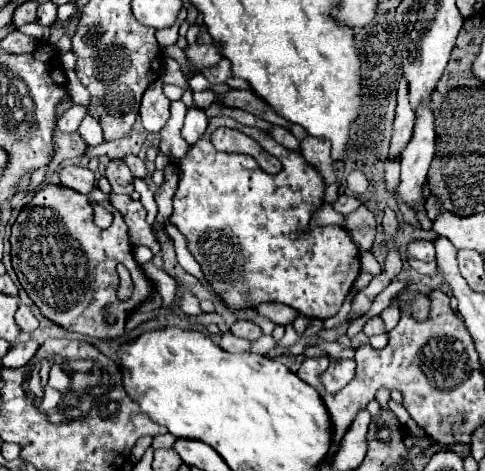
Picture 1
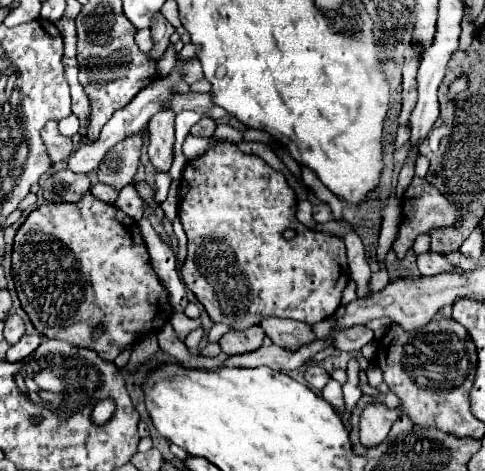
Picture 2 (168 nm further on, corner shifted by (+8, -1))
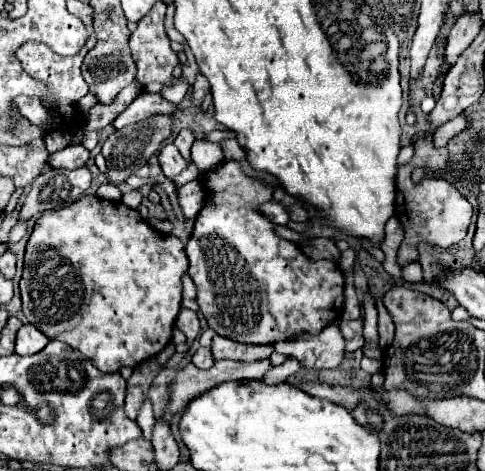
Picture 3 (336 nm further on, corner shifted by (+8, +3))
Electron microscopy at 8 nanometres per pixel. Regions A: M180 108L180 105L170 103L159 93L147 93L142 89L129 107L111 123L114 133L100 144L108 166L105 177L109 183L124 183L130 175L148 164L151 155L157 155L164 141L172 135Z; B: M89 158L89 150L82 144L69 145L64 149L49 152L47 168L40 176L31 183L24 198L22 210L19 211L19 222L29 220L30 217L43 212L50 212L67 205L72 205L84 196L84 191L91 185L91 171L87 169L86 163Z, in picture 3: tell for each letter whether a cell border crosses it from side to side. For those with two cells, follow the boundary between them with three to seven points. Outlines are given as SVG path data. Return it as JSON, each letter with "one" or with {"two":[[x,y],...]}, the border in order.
{"A":{"two":[[176,115],[174,113],[152,114],[142,121],[127,124],[115,131]]},"B":{"two":[[48,167],[66,168],[84,167]]}}

